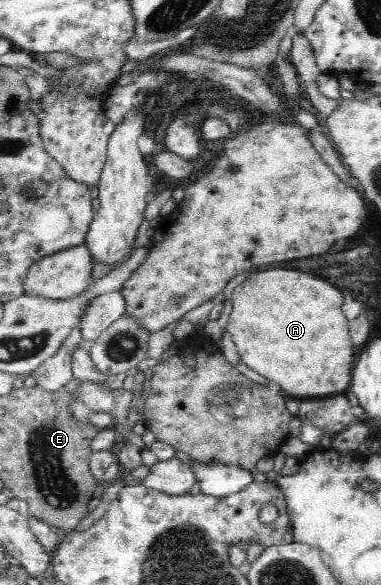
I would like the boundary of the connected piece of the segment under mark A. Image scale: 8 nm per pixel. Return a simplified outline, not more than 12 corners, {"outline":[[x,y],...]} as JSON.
{"outline":[[251,272],[226,328],[284,396],[350,386],[343,296],[307,272]]}

